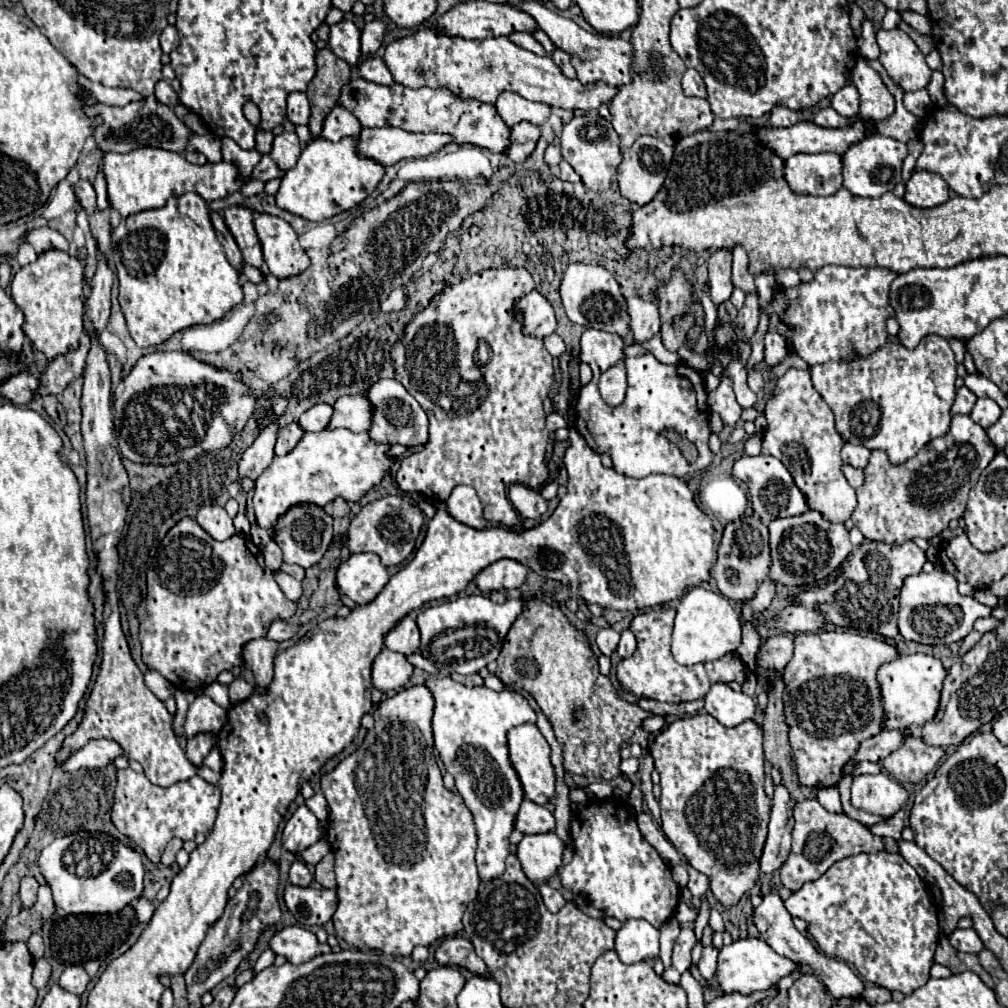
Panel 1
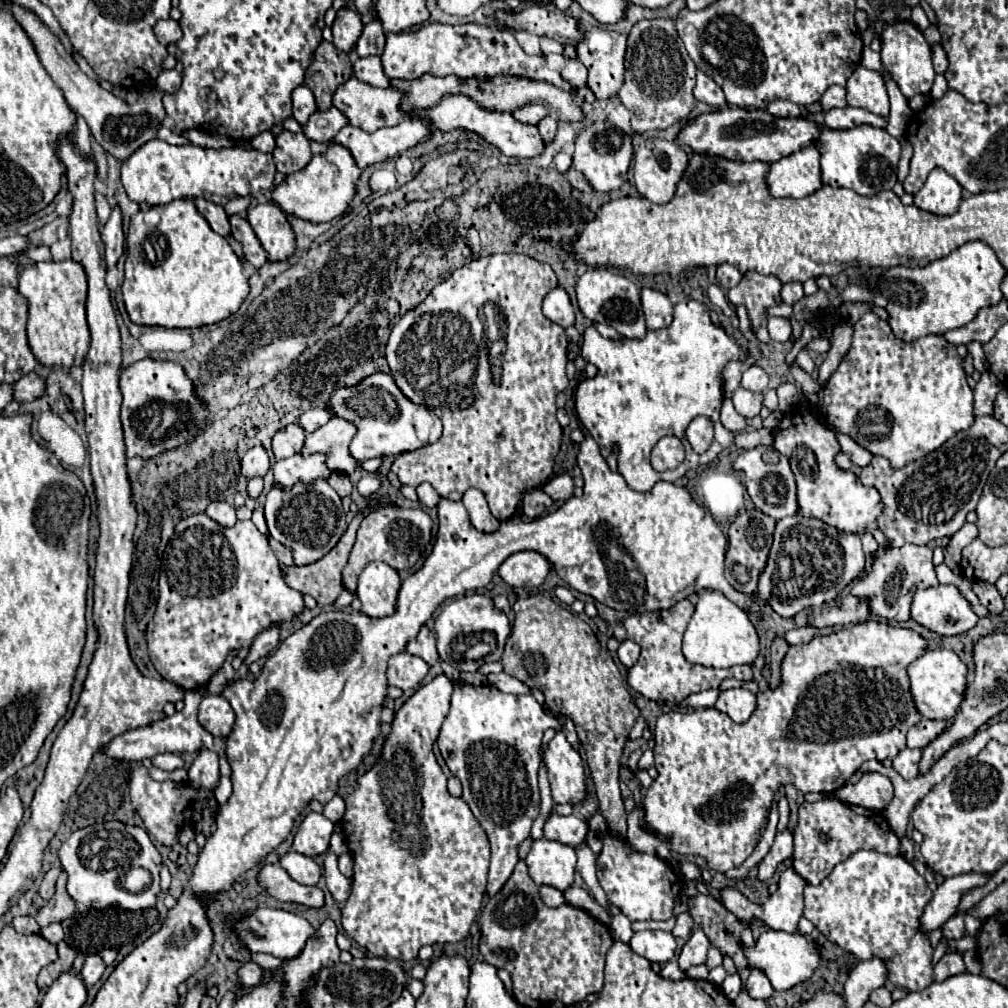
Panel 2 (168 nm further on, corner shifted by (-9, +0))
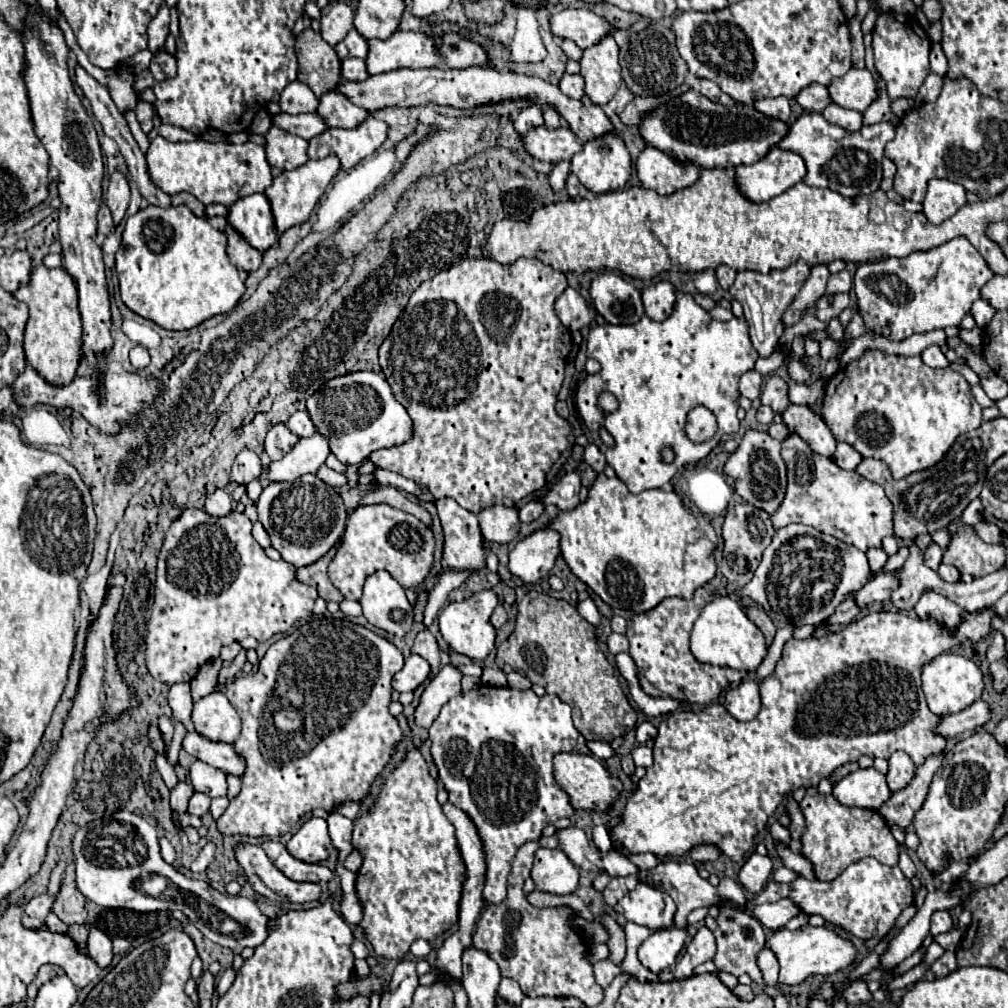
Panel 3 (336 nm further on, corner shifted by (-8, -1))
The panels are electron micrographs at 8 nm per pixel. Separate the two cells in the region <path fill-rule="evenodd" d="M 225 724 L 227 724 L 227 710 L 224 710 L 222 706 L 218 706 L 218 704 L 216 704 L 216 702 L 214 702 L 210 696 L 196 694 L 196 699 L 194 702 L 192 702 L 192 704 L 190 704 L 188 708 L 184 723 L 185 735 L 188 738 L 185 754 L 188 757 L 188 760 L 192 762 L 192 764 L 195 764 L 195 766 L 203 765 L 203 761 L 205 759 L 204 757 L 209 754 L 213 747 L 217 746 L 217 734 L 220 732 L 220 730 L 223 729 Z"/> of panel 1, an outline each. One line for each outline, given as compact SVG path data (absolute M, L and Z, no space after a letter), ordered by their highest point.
M196 694L196 699L190 704L184 723L185 735L191 737L200 732L210 732L218 734L223 726L227 724L227 710L218 706L210 696Z
M200 732L198 735L187 737L185 754L188 760L195 766L202 766L204 757L209 754L213 747L217 746L217 734Z

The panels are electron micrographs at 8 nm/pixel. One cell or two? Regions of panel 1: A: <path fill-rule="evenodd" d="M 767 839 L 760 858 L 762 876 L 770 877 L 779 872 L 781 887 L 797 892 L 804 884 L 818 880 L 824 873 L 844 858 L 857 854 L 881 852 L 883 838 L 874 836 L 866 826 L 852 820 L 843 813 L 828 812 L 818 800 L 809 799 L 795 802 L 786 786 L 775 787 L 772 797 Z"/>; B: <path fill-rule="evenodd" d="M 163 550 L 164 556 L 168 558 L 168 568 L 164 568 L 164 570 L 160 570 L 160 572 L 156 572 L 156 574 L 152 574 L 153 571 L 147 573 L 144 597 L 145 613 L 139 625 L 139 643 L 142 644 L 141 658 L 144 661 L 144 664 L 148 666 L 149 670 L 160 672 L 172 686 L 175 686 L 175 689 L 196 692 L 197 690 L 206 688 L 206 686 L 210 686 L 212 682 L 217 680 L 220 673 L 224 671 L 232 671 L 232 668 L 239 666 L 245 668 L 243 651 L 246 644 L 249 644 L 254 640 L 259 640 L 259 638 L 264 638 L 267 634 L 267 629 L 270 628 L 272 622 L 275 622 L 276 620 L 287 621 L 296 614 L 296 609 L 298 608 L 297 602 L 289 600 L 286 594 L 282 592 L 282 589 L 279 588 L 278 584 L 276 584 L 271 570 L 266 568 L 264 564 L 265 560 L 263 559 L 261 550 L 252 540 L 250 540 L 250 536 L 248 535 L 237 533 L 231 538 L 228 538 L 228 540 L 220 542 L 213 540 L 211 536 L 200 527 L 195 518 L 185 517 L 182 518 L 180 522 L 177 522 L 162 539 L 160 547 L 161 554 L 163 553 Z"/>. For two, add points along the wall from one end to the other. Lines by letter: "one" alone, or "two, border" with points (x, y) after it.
A: two, border (796, 803), (792, 810), (794, 822), (790, 833), (790, 849), (779, 869)
B: one

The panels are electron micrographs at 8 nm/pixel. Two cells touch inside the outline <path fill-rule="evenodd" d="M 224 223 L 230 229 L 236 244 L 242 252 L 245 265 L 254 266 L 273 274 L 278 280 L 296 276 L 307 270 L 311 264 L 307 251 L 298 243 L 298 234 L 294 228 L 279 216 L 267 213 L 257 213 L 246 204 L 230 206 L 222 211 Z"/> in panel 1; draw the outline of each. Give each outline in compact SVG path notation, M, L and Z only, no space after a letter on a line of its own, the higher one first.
M246 204L230 206L222 211L224 223L230 229L242 252L245 265L264 270L264 255L254 226L257 211Z
M257 213L254 226L261 242L266 273L273 274L278 280L285 280L286 277L296 276L308 269L310 257L298 243L299 235L286 220L272 214Z

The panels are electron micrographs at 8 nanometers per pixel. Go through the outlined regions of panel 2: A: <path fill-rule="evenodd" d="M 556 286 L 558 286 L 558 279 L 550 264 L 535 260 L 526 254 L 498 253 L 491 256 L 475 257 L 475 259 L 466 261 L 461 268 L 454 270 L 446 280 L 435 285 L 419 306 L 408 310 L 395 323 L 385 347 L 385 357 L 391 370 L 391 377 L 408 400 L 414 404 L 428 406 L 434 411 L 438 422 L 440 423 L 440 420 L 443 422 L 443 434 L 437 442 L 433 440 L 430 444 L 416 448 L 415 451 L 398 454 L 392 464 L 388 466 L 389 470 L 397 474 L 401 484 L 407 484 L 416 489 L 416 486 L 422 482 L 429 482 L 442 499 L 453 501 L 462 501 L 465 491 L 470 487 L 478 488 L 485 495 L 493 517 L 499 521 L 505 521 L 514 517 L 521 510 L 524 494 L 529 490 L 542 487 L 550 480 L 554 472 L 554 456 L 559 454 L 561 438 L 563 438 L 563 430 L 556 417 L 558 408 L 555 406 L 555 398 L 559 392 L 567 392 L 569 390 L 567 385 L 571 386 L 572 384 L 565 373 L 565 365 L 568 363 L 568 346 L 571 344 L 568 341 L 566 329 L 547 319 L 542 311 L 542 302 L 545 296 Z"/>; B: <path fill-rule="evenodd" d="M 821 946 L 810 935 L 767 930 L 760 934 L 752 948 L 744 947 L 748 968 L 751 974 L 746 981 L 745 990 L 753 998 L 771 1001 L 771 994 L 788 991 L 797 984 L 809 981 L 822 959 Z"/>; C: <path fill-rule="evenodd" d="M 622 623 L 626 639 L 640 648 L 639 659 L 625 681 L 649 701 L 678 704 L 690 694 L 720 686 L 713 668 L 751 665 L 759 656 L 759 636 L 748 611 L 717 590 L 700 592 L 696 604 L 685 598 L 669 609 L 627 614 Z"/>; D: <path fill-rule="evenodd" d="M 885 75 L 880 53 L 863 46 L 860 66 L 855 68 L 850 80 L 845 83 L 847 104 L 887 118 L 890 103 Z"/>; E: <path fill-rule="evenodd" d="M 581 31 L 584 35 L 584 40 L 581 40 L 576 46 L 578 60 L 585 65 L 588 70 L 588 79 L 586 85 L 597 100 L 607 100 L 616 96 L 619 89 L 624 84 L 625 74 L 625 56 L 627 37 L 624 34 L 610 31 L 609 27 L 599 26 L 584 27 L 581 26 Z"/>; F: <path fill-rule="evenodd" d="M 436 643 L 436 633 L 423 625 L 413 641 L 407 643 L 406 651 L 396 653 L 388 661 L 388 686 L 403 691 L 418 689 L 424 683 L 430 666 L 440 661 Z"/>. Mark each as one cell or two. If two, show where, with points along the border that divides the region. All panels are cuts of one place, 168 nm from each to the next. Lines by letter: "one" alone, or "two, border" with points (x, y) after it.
A: one
B: two, border (750, 969), (754, 966), (758, 967), (769, 980), (775, 993)
C: two, border (696, 604), (683, 632), (681, 650), (689, 661), (712, 668)
D: two, border (860, 66), (874, 69), (884, 80)
E: one
F: two, border (405, 652), (418, 655), (429, 666)

